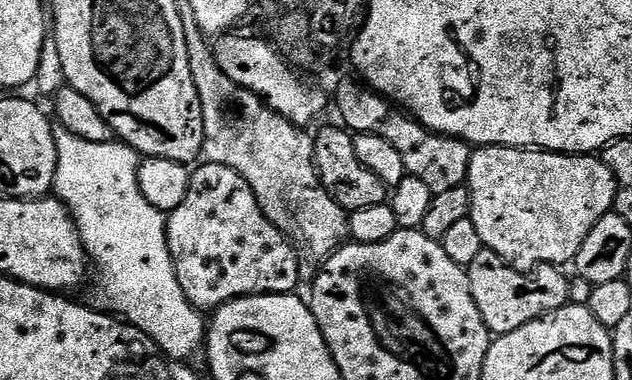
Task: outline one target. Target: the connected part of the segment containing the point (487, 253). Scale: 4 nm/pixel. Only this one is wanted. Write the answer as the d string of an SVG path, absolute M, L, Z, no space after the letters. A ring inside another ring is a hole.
M486 247L465 268L473 303L477 303L477 311L481 311L481 319L492 335L512 333L517 327L568 304L568 278L563 277L562 268L540 265L530 271L514 269Z

